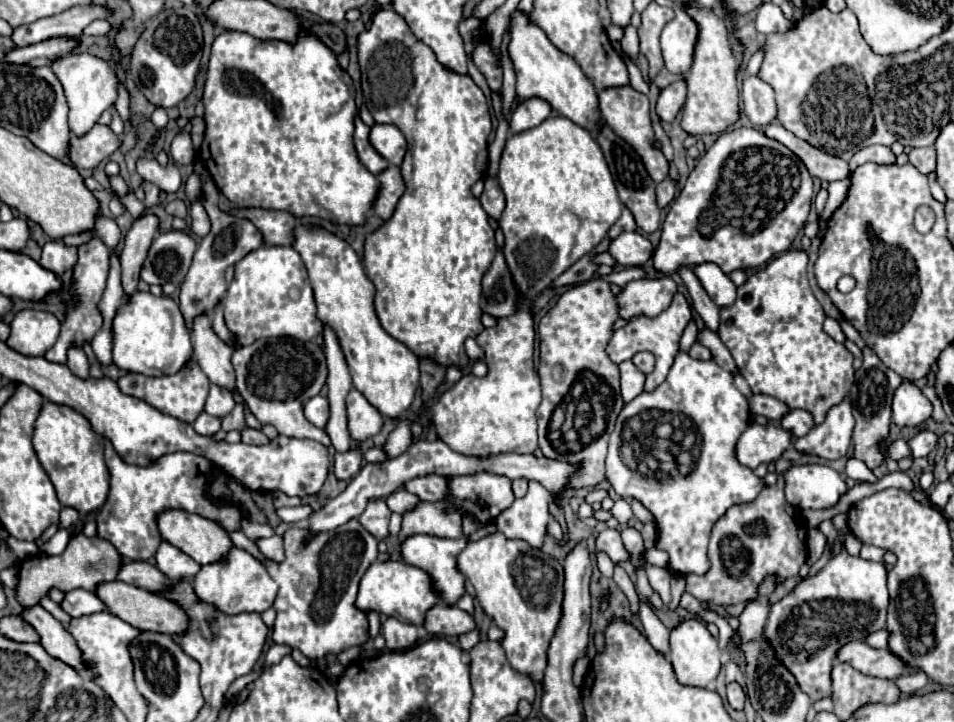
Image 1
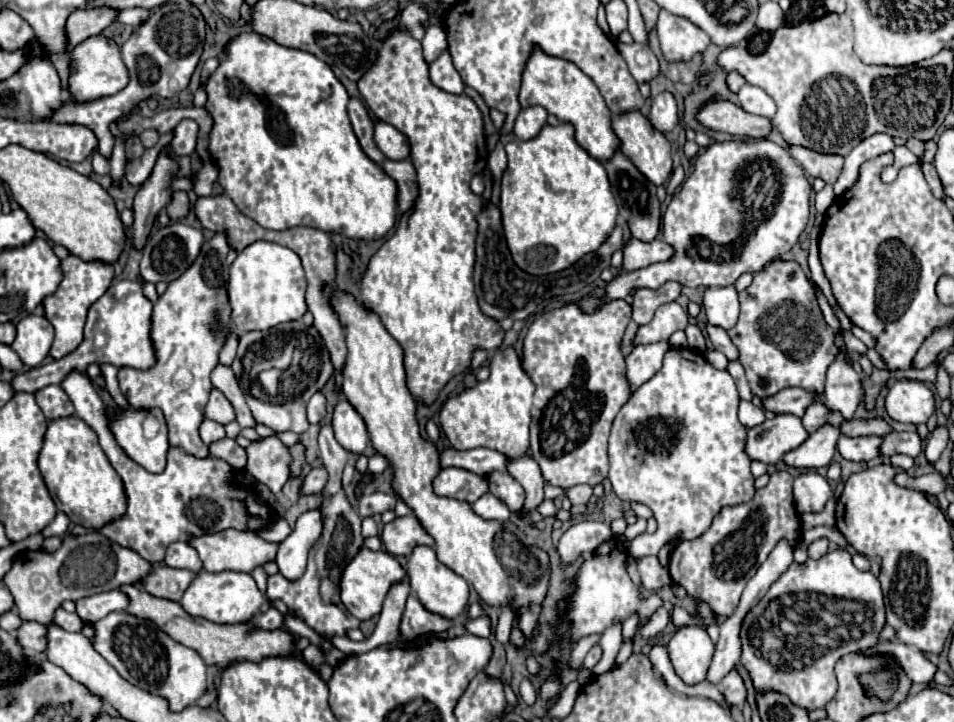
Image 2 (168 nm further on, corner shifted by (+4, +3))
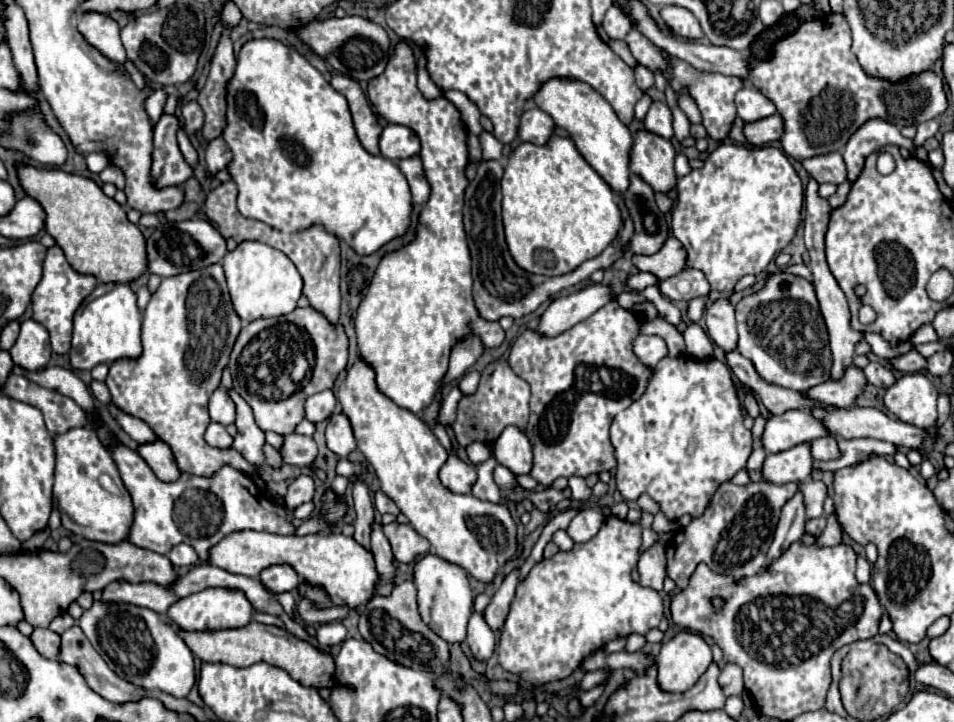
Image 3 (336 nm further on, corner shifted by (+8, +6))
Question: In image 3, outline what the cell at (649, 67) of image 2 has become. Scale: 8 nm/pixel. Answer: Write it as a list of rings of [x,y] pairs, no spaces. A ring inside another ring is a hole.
[[[636,65],[634,67],[634,75],[636,75],[636,85],[642,89],[642,91],[646,91],[646,89],[650,89],[652,85],[654,85],[654,73],[648,69],[648,67],[644,67],[644,65]]]

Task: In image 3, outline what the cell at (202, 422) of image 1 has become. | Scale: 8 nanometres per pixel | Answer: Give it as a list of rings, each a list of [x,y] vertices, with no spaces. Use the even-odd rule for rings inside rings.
[[[210,423],[208,429],[206,429],[204,439],[206,439],[206,443],[210,447],[224,449],[224,447],[230,447],[232,445],[232,437],[226,433],[226,427],[220,425],[220,423]]]

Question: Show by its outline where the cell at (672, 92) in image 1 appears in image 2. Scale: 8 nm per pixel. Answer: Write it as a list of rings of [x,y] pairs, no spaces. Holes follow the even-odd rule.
[[[662,92],[656,98],[652,98],[652,110],[650,110],[650,124],[660,132],[670,132],[678,124],[678,112],[676,112],[676,100],[670,92]]]

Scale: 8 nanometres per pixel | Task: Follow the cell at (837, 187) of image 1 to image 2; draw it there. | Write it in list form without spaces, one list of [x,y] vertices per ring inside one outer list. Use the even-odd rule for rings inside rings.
[[[874,134],[866,140],[862,140],[848,156],[846,156],[846,162],[844,162],[844,170],[838,178],[838,182],[834,184],[834,192],[836,194],[842,194],[846,192],[848,188],[854,186],[854,182],[858,180],[858,172],[860,172],[860,166],[868,160],[868,158],[874,158],[874,156],[880,156],[884,152],[890,152],[894,150],[894,140],[888,136],[888,134]]]

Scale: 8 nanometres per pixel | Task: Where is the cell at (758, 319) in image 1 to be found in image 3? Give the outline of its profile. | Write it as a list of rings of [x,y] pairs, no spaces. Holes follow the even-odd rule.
[[[774,273],[764,287],[736,305],[738,353],[750,359],[764,381],[794,391],[806,391],[830,379],[828,331],[822,321],[812,283],[790,273]]]

